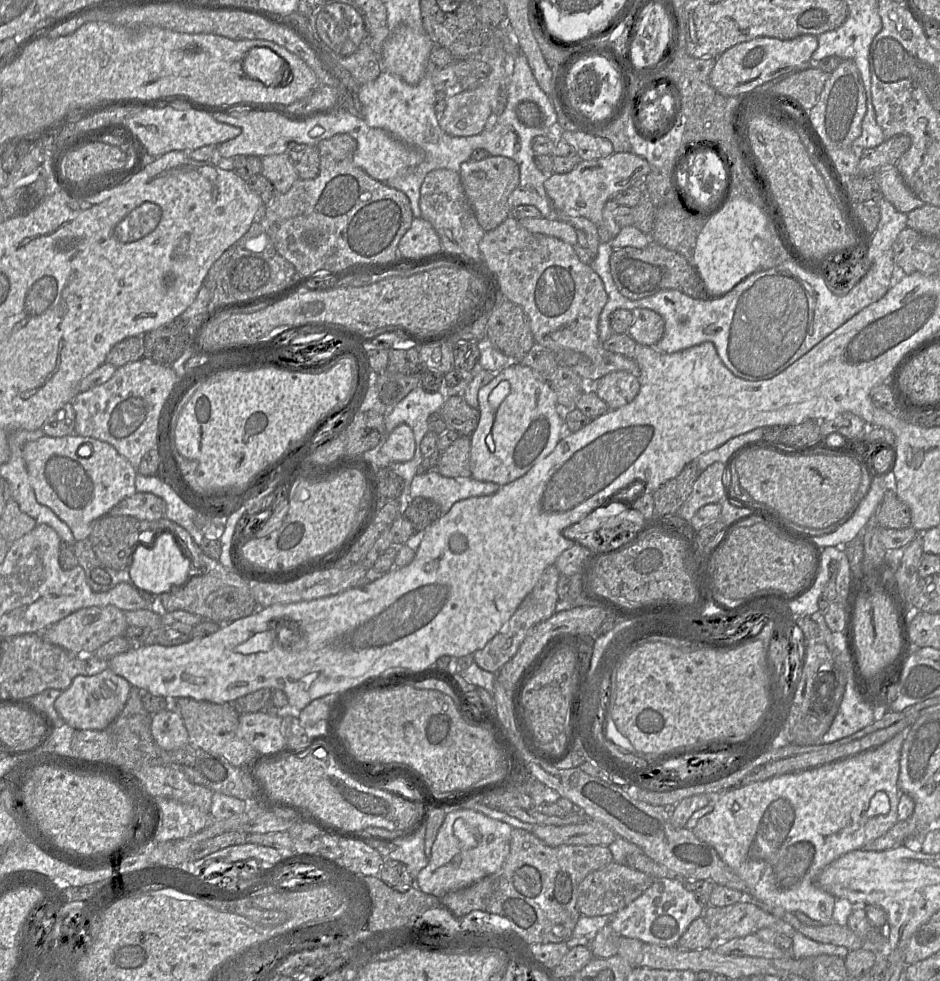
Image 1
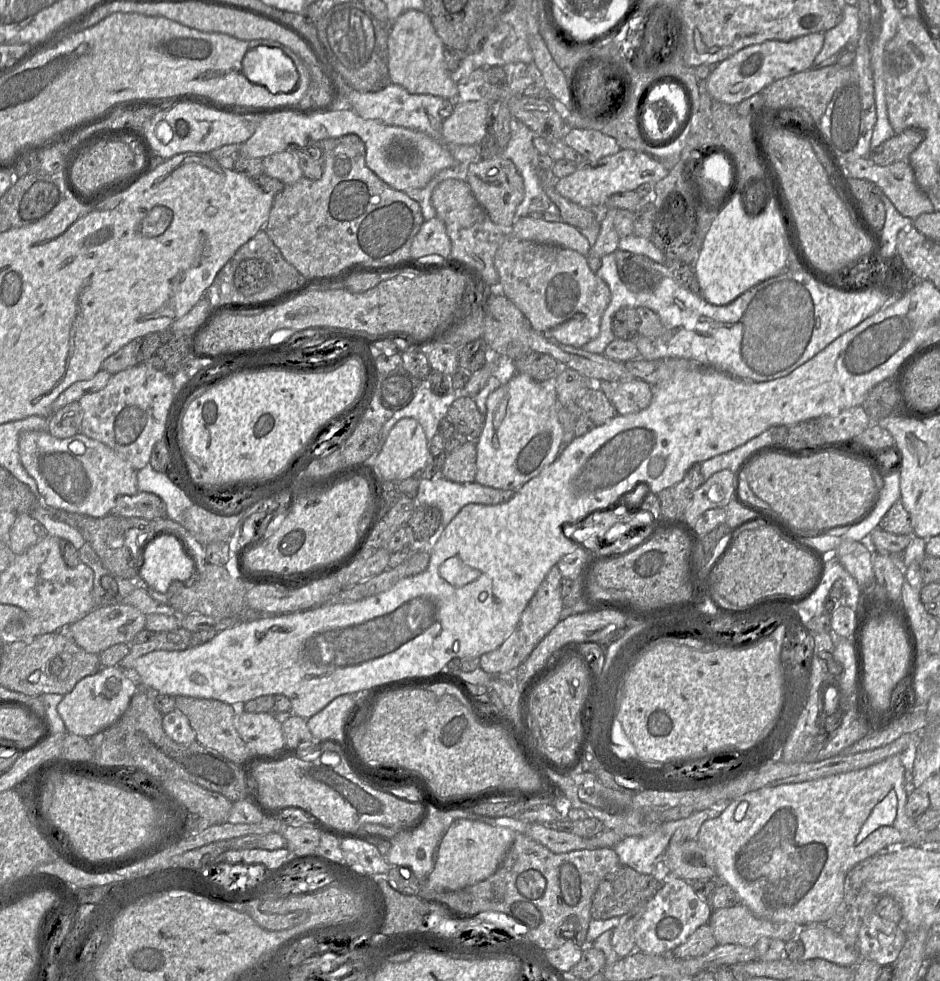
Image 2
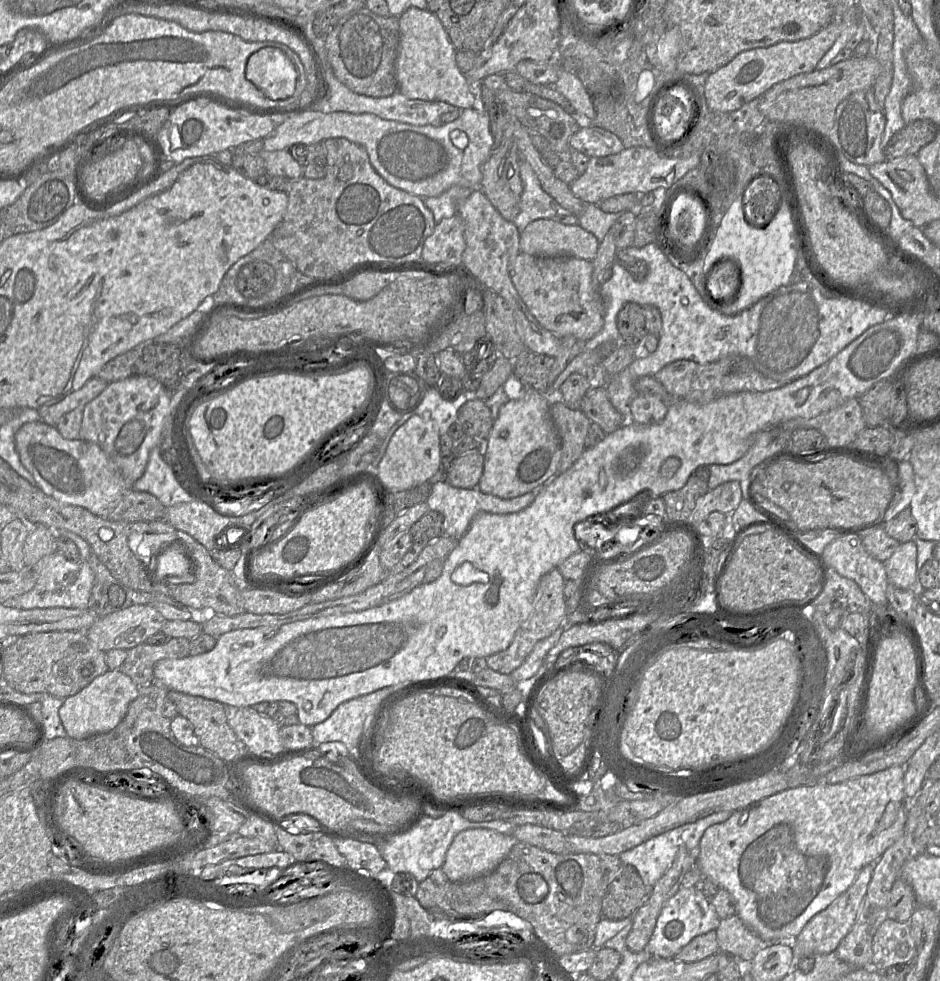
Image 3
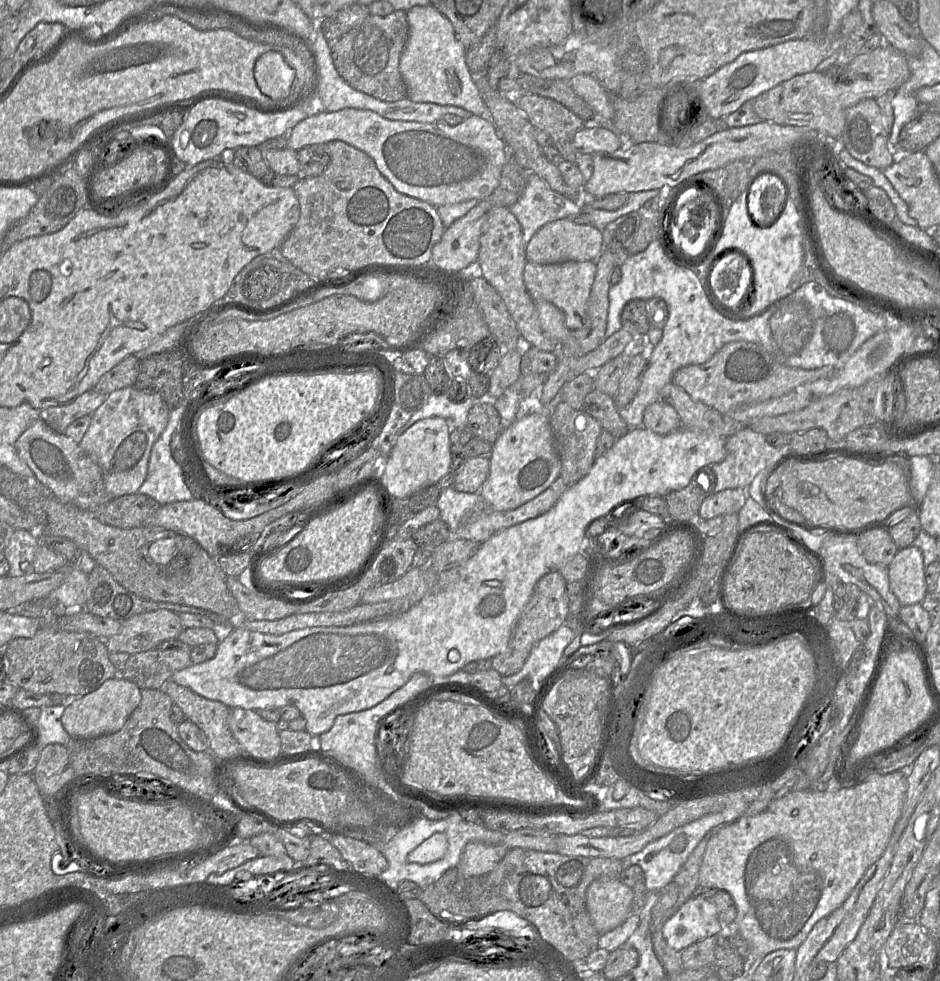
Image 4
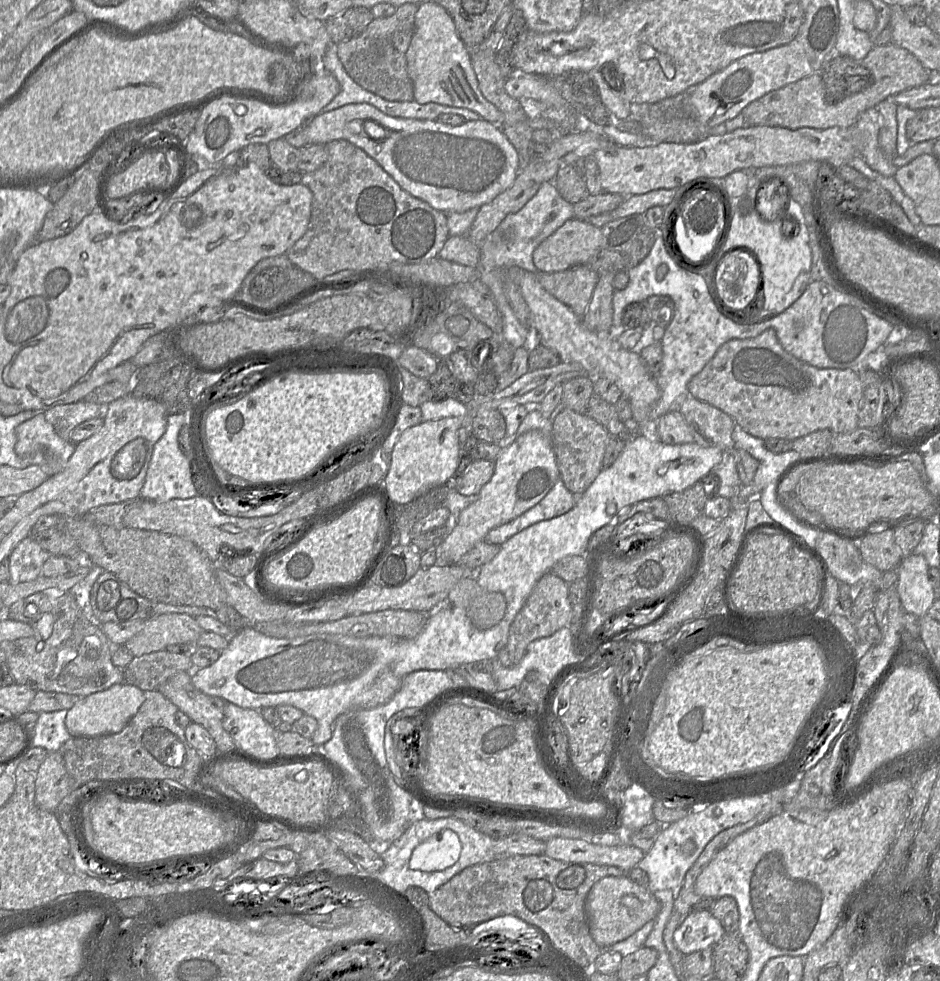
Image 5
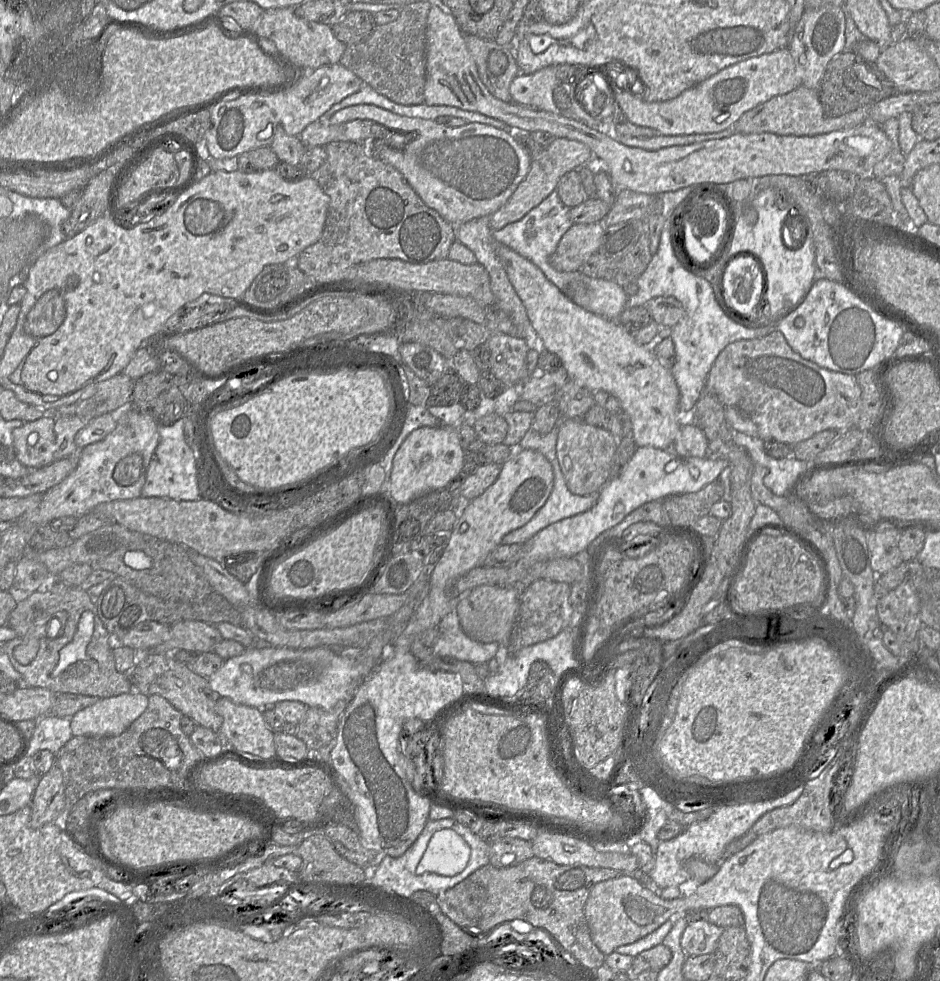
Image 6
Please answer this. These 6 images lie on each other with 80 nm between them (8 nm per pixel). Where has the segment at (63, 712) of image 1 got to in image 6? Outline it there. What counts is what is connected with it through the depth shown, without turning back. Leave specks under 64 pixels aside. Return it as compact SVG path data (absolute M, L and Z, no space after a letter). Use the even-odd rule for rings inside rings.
M137 690L98 701L71 717L73 736L115 737L146 710L148 694Z

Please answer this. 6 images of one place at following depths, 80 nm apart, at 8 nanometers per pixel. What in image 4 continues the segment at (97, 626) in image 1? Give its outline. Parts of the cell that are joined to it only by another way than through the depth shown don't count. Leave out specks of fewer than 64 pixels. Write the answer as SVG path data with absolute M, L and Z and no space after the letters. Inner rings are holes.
M167 609L144 612L121 622L120 632L106 640L109 653L125 652L131 655L156 649L165 640L177 639L184 630L179 614Z

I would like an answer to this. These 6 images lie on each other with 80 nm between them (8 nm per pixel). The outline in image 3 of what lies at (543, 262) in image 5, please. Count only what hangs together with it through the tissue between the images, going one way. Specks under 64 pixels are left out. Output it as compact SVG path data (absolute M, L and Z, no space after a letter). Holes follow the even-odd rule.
M538 219L520 233L520 249L529 255L569 255L592 261L599 247L597 238L580 225L565 225L553 219Z

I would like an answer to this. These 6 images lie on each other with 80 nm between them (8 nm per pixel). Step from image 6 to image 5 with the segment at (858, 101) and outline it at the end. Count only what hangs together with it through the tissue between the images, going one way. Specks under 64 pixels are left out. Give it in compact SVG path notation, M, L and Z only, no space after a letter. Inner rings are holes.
M840 55L830 59L818 72L822 77L827 102L839 103L872 84L871 73L861 61Z

